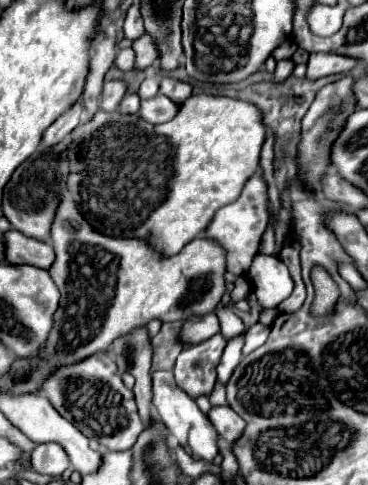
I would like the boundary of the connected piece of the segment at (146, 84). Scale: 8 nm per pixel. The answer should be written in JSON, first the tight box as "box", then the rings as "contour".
{"box":[140,79,158,99],"contour":[[[144,79],[140,85],[140,99],[152,99],[158,93],[158,81],[156,79]]]}

